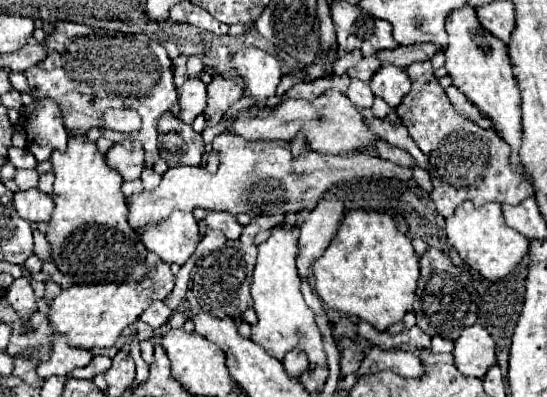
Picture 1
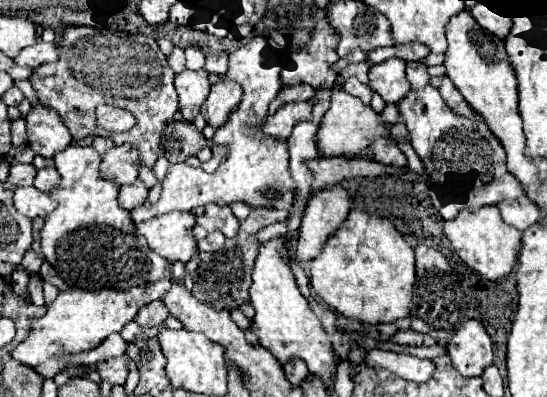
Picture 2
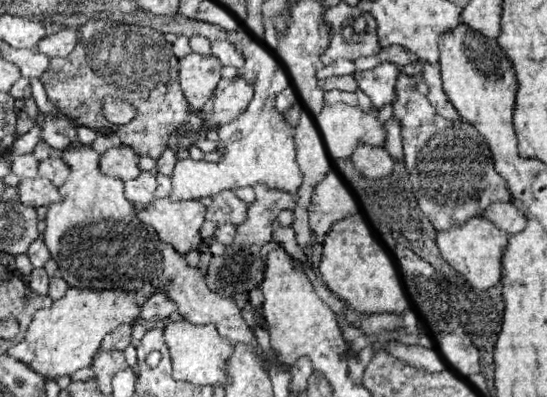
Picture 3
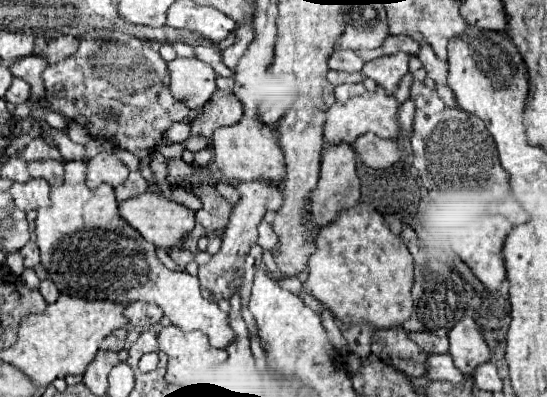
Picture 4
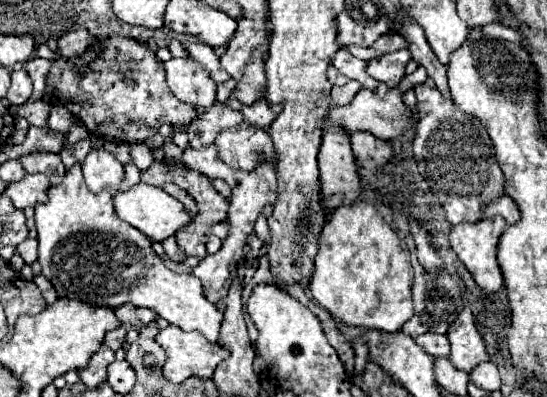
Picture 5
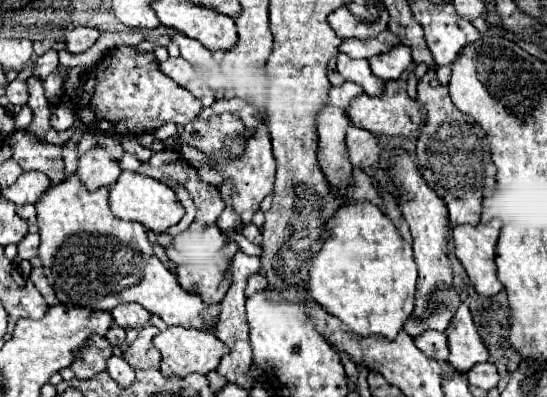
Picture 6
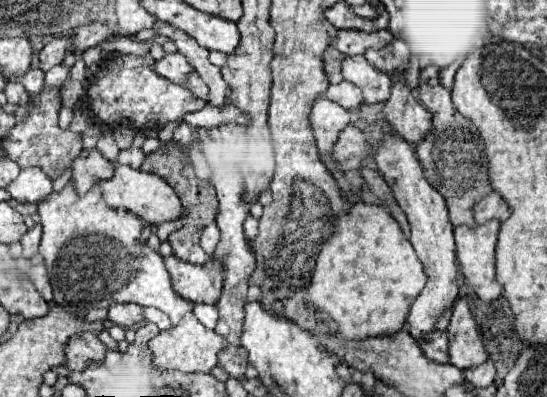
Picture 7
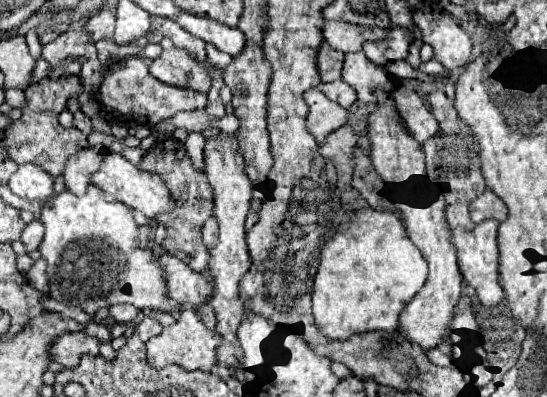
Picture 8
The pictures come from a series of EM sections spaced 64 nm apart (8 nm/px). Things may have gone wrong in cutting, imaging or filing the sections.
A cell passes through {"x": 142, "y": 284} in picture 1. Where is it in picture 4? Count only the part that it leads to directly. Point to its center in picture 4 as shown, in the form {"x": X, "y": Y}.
{"x": 59, "y": 344}

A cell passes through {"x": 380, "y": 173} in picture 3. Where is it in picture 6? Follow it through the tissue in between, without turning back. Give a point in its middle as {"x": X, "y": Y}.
{"x": 363, "y": 147}

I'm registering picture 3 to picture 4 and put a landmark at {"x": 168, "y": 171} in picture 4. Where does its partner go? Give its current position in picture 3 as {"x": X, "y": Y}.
{"x": 175, "y": 166}

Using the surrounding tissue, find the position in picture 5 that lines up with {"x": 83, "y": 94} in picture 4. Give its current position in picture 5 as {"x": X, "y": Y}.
{"x": 83, "y": 94}

